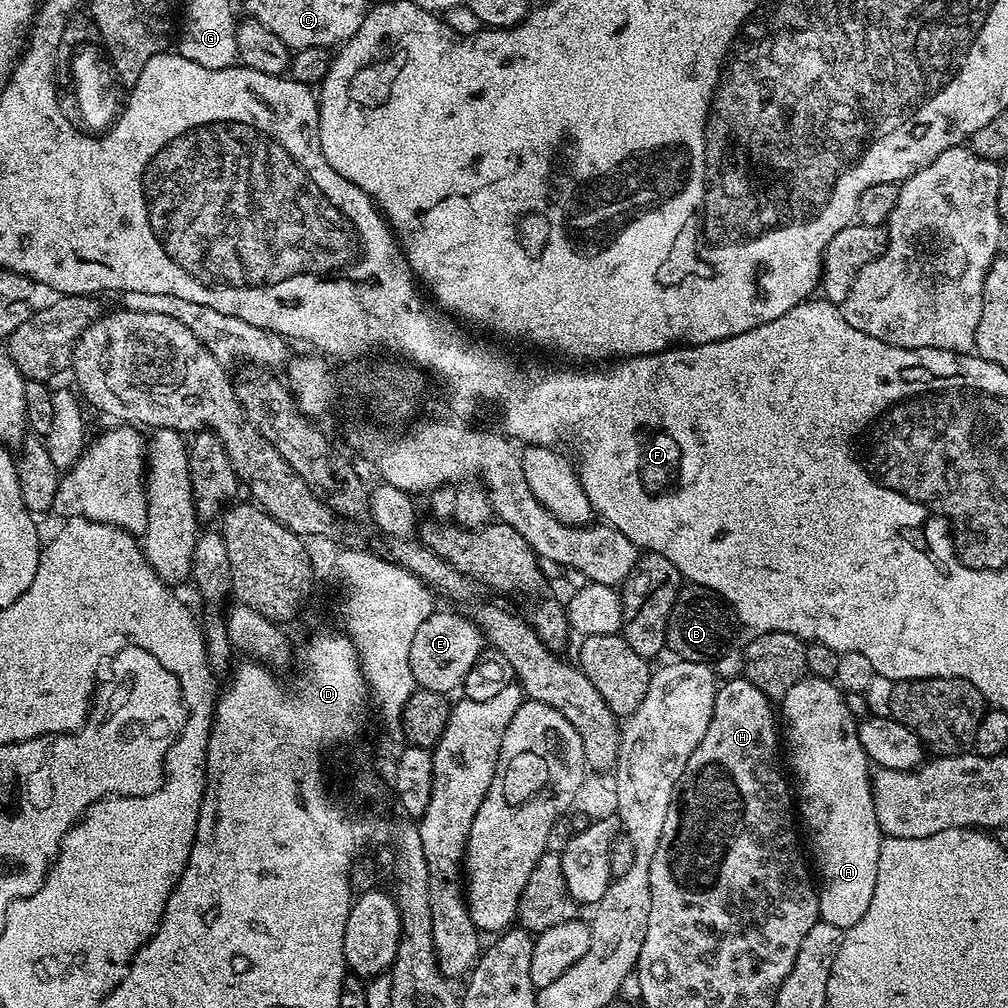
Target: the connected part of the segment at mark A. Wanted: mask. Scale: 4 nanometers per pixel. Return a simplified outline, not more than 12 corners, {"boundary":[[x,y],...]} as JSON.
{"boundary":[[845,693],[782,699],[820,919],[866,914],[882,833]]}

